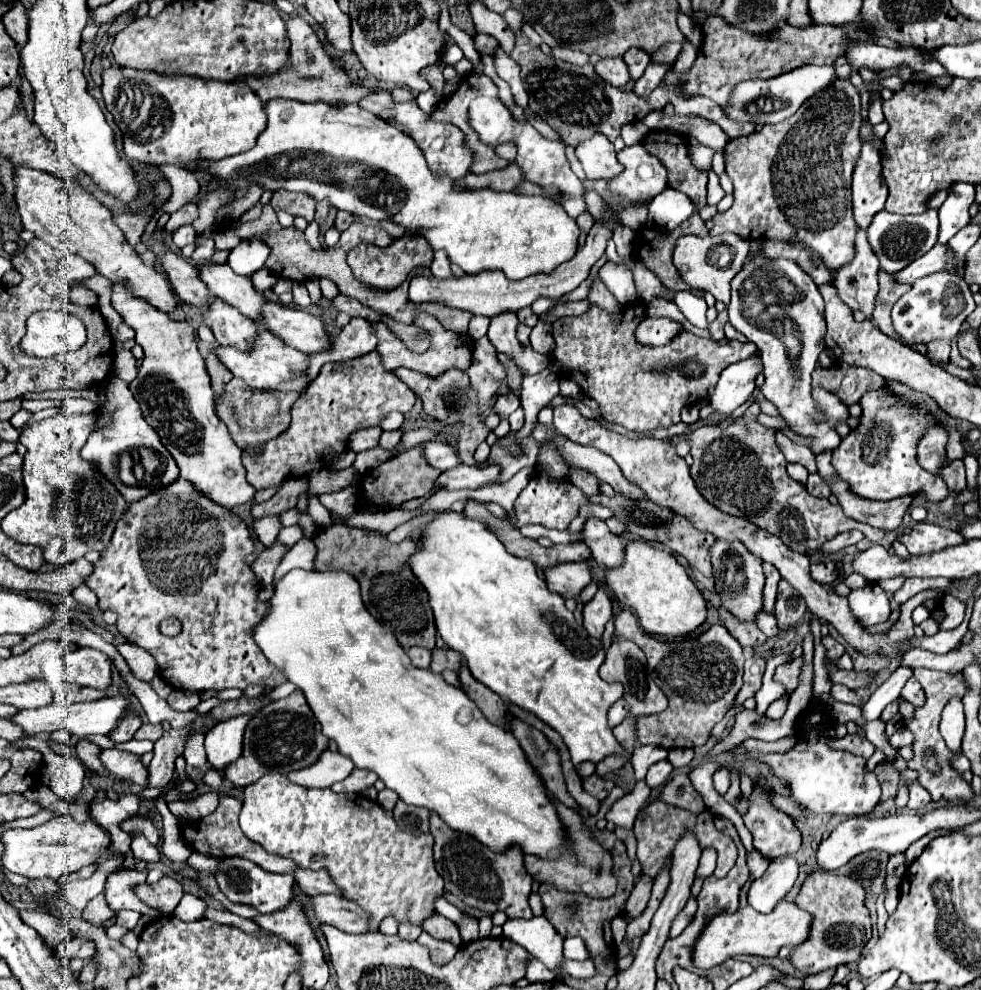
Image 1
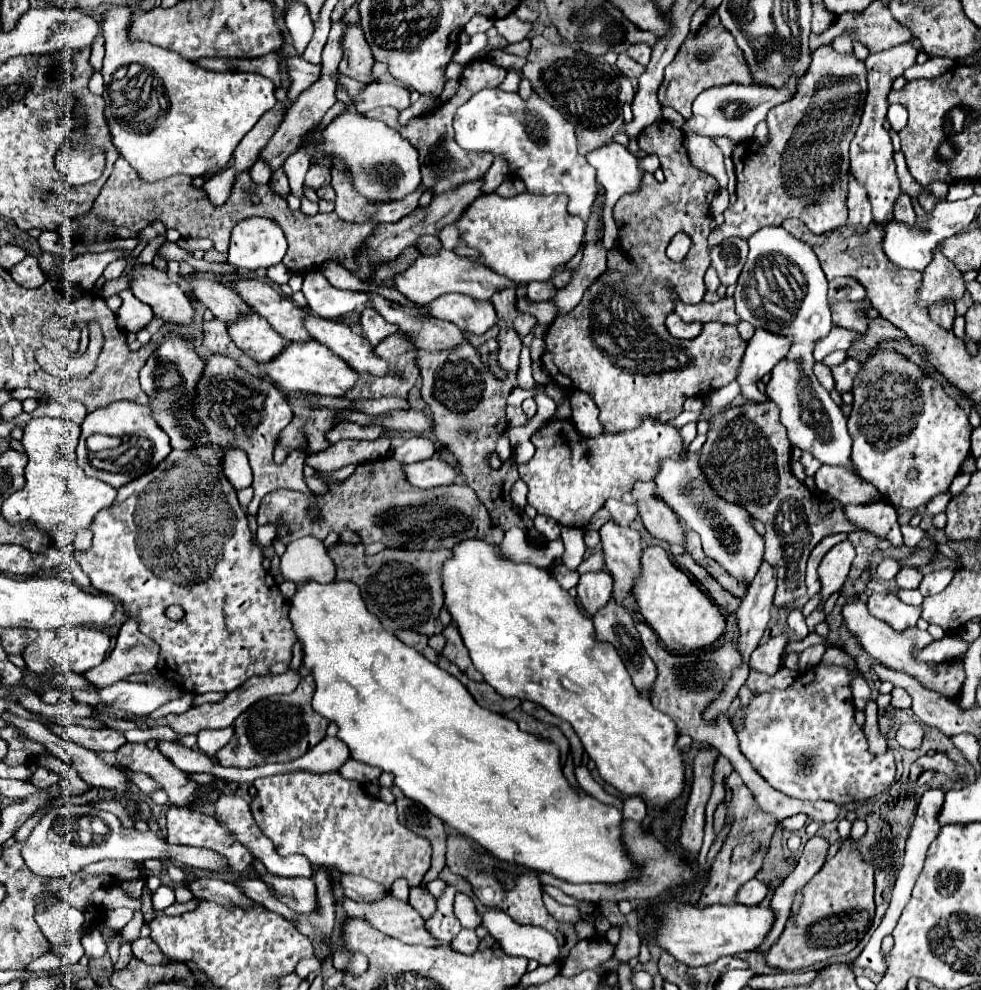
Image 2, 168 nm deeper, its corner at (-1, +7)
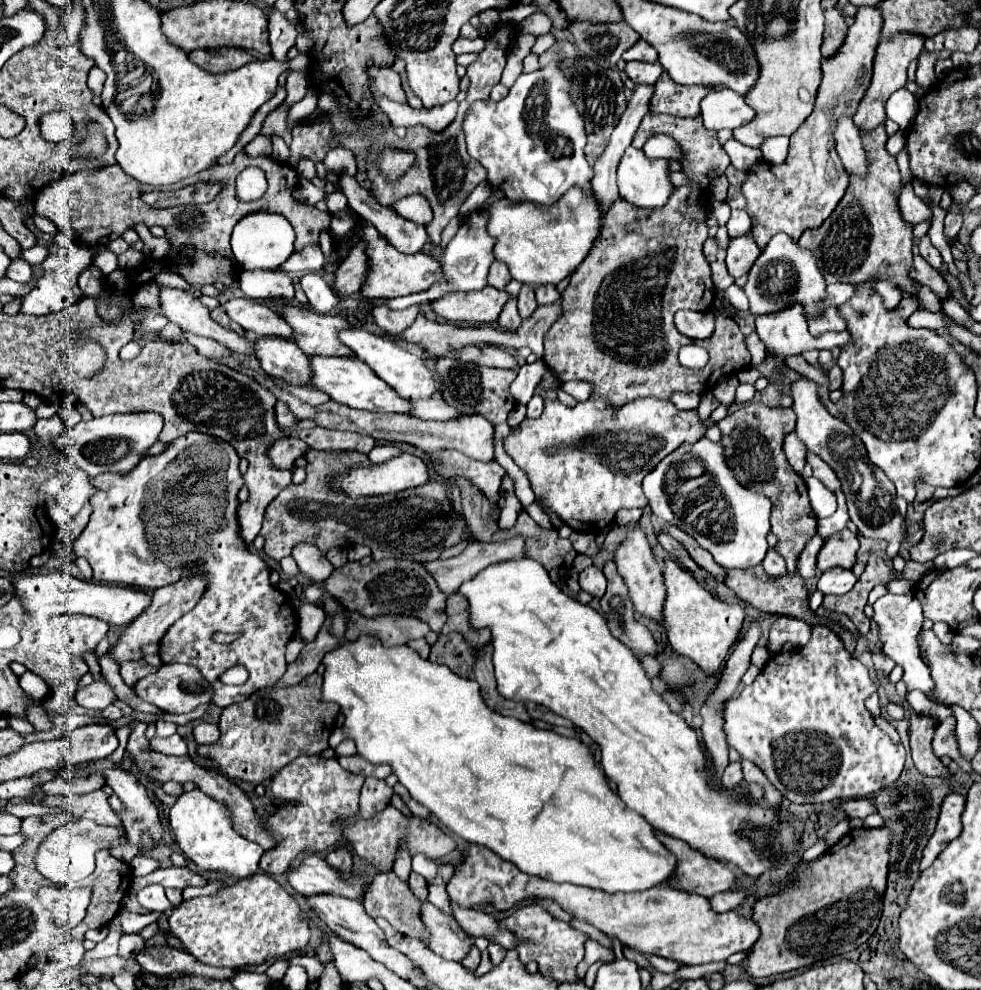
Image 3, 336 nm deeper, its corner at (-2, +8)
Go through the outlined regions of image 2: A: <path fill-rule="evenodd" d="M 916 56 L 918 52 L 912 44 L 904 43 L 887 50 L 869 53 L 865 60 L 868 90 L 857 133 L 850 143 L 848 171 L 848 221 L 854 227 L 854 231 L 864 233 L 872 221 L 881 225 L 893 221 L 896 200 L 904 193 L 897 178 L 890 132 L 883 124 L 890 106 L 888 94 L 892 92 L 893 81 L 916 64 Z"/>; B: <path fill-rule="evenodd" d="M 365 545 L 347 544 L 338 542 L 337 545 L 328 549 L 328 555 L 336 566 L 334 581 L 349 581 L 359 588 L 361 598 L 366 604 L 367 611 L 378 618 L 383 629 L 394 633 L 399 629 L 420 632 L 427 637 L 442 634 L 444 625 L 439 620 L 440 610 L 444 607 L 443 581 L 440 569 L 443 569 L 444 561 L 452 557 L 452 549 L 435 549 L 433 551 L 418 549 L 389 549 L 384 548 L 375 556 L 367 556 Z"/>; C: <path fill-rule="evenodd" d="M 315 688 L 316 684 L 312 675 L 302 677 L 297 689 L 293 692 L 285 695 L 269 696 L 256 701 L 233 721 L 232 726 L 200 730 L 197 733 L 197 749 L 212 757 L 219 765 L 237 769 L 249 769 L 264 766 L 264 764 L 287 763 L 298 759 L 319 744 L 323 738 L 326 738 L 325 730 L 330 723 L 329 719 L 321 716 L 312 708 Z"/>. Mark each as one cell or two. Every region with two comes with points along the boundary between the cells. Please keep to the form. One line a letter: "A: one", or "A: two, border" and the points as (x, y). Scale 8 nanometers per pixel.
A: two, border (851, 170), (851, 173), (867, 192), (867, 199), (870, 202), (871, 214), (874, 220)
B: one
C: two, border (232, 726), (233, 734), (230, 740), (213, 757)

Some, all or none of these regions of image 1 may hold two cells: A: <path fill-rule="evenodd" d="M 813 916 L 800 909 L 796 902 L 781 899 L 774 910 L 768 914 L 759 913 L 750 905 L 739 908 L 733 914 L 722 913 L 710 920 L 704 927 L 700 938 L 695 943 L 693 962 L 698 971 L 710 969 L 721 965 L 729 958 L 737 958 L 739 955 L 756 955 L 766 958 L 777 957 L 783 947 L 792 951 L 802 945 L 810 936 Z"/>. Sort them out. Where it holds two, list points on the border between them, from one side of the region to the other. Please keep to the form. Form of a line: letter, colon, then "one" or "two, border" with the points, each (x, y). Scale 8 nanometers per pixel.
A: one

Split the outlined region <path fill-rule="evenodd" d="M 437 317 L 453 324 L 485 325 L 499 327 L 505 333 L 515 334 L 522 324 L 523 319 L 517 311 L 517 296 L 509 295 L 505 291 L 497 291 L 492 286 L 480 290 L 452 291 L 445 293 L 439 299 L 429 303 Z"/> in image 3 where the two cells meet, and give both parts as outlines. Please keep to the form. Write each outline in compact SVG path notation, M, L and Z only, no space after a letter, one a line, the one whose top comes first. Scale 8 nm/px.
M492 286L480 290L452 291L430 302L437 317L453 324L493 326L511 295Z
M511 295L509 301L504 306L504 310L498 316L496 327L505 333L515 334L522 324L523 319L517 311L517 296Z

